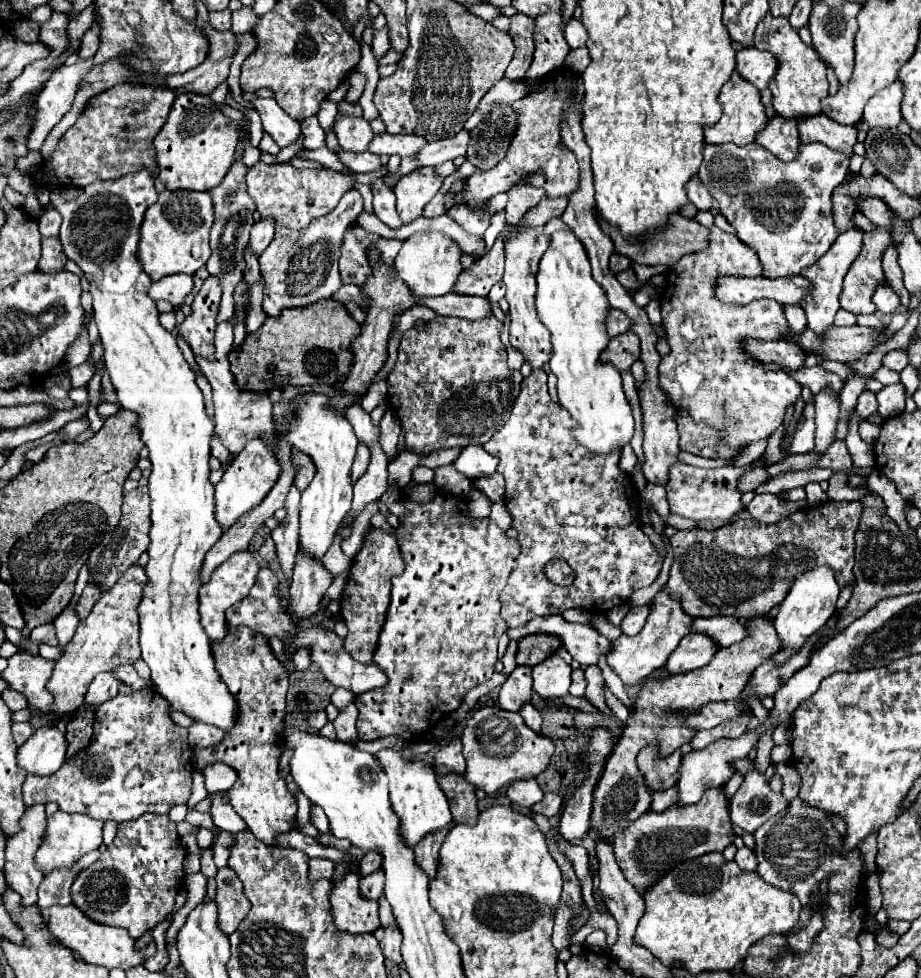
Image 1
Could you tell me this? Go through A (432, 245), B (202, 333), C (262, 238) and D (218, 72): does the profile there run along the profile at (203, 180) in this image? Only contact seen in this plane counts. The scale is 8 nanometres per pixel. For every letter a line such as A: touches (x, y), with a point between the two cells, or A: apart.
A: apart
B: apart
C: apart
D: touches (193, 92)

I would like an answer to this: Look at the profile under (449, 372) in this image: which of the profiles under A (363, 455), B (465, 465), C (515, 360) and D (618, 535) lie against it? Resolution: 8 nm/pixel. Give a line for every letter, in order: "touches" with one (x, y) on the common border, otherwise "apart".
A: apart
B: touches (473, 444)
C: touches (506, 361)
D: touches (501, 426)

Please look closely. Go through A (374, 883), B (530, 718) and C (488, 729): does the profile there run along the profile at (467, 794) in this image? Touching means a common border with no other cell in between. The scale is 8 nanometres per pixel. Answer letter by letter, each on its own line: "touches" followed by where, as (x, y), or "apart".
A: apart
B: apart
C: touches (469, 782)

